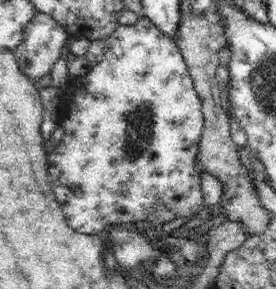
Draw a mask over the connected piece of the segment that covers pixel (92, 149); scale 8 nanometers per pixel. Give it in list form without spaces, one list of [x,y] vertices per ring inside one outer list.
[[[140,16],[133,25],[119,25],[113,33],[105,38],[94,38],[85,54],[88,61],[88,69],[81,85],[75,83],[79,91],[75,91],[71,101],[63,101],[63,113],[59,115],[59,126],[64,130],[64,136],[49,155],[49,179],[53,181],[53,189],[57,195],[59,205],[63,207],[67,223],[77,229],[79,233],[87,235],[101,234],[107,225],[125,226],[136,220],[150,221],[155,232],[164,223],[173,221],[178,217],[191,218],[191,224],[199,220],[202,215],[204,193],[202,192],[200,171],[195,167],[195,157],[198,157],[198,145],[202,127],[204,126],[204,113],[202,112],[201,100],[194,88],[188,65],[185,63],[183,54],[178,44],[165,36],[161,30],[146,16]]]

